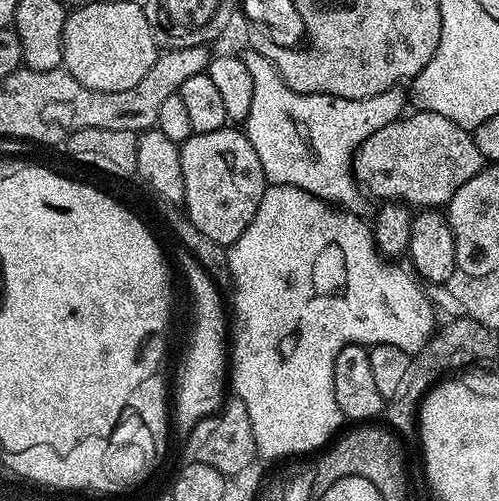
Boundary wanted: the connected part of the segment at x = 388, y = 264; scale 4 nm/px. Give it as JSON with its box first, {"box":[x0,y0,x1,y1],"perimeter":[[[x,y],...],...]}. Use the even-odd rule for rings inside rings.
{"box":[227,185,438,459],"perimeter":[[[269,185],[262,196],[262,204],[258,204],[258,212],[254,212],[254,220],[250,220],[246,232],[242,232],[242,236],[227,247],[227,255],[232,283],[239,287],[236,301],[230,305],[231,313],[236,313],[236,331],[230,334],[230,390],[242,400],[242,404],[246,404],[246,412],[250,412],[250,428],[254,428],[254,440],[261,459],[284,458],[287,454],[304,454],[307,450],[316,452],[337,437],[336,429],[342,423],[342,415],[338,400],[334,400],[334,356],[338,356],[344,346],[358,344],[371,348],[378,344],[394,344],[394,348],[402,348],[402,352],[413,355],[423,348],[437,329],[438,321],[435,312],[428,307],[425,287],[411,273],[403,274],[396,267],[399,265],[378,252],[371,225],[356,214],[333,208],[302,188]]]}

